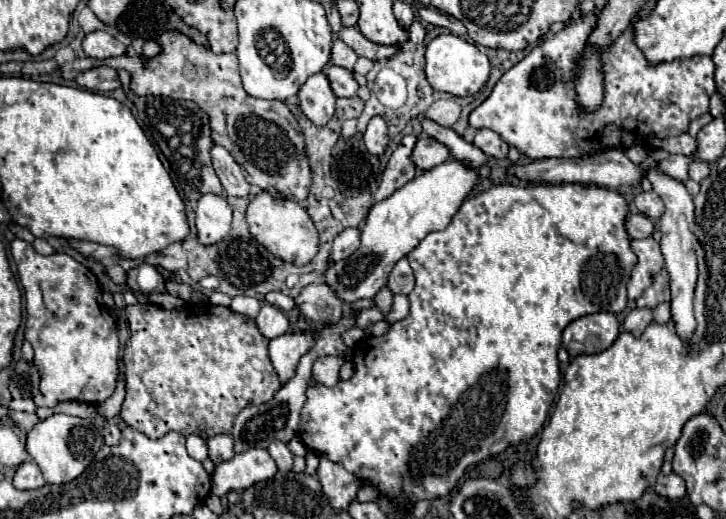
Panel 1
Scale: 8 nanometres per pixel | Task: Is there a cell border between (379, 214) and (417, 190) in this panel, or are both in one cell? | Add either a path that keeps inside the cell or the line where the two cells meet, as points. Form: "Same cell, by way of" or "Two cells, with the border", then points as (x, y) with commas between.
Same cell, by way of (403, 196)

